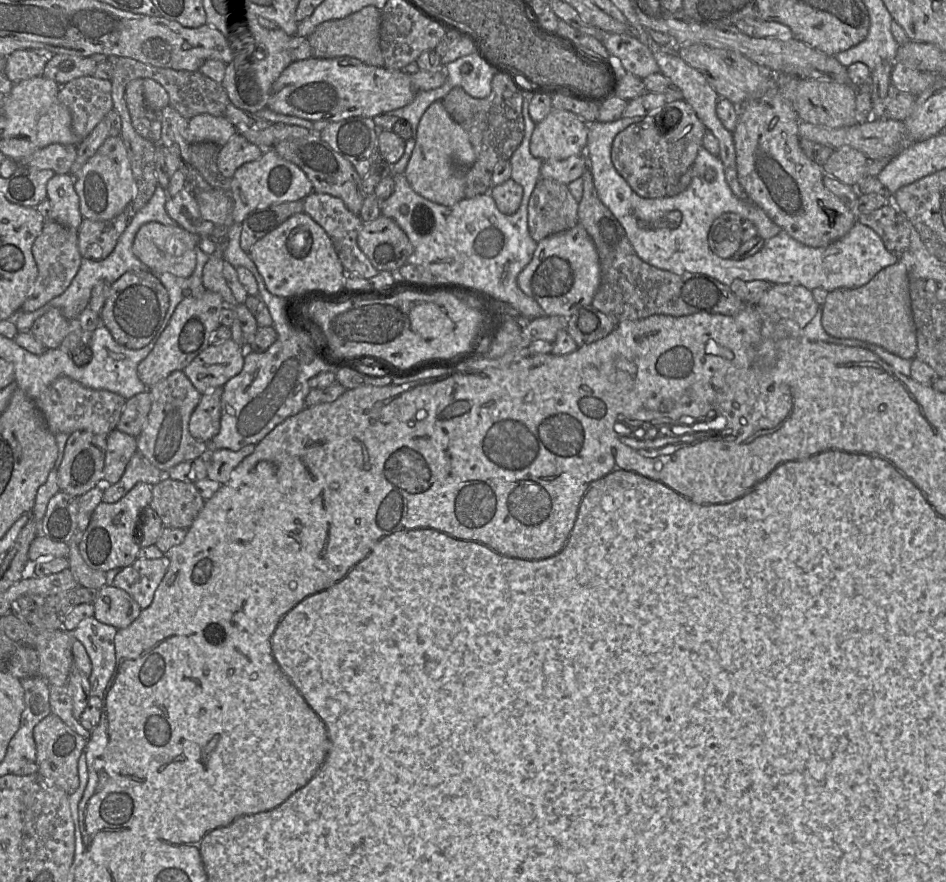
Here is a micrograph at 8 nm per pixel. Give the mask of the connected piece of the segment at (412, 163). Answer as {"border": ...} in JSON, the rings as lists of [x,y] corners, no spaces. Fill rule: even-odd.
{"border":[[[437,100],[428,107],[419,122],[416,144],[404,175],[417,194],[434,203],[452,206],[465,199],[464,172],[475,160],[476,154],[467,132],[452,119],[442,100]]]}

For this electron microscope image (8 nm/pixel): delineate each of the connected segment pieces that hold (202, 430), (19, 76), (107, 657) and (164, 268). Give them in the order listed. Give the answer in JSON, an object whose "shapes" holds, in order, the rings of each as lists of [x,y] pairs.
{"shapes":[[[[223,387],[202,394],[189,421],[189,433],[197,441],[209,442],[220,431]]],[[[20,49],[6,57],[5,75],[14,84],[43,74],[47,59],[30,49]]],[[[92,616],[82,620],[76,629],[69,632],[74,639],[83,644],[91,660],[90,696],[102,698],[113,675],[116,664],[114,637],[117,630]]],[[[159,222],[143,224],[135,235],[133,254],[146,265],[152,273],[170,273],[177,277],[188,278],[196,266],[195,247],[202,238],[180,226],[166,226]]]]}

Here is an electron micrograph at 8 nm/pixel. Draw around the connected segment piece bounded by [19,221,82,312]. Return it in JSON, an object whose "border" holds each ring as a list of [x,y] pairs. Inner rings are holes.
{"border":[[[54,221],[43,223],[40,234],[32,244],[32,255],[37,265],[37,278],[31,293],[19,311],[32,312],[61,295],[77,274],[82,256],[78,250],[78,229],[68,228]]]}

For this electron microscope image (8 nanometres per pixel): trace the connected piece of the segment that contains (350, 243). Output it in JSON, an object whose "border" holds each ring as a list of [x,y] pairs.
{"border":[[[312,192],[304,198],[303,203],[304,212],[317,222],[330,237],[344,269],[367,280],[379,273],[358,246],[357,238],[363,224],[359,215],[352,213],[340,198],[329,194]]]}

